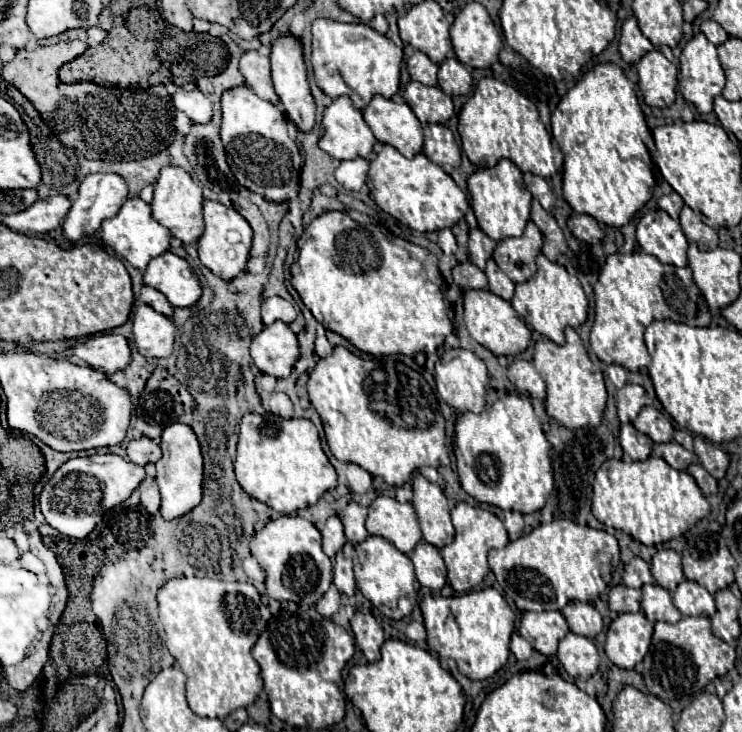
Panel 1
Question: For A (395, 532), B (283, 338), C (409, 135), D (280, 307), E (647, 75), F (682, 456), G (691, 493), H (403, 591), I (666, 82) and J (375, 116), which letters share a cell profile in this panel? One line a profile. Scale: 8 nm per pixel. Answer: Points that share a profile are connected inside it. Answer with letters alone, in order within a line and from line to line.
A
B
C J
D
E I
F
G
H

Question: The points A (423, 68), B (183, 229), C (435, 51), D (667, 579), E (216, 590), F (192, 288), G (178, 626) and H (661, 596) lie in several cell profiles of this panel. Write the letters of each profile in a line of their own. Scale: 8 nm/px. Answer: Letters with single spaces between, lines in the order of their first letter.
A
B
C
D
E G
F
H

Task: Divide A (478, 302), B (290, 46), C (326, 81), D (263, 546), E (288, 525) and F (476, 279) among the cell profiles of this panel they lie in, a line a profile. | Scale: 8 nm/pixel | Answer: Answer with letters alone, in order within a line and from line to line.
A
B
C
D E
F

